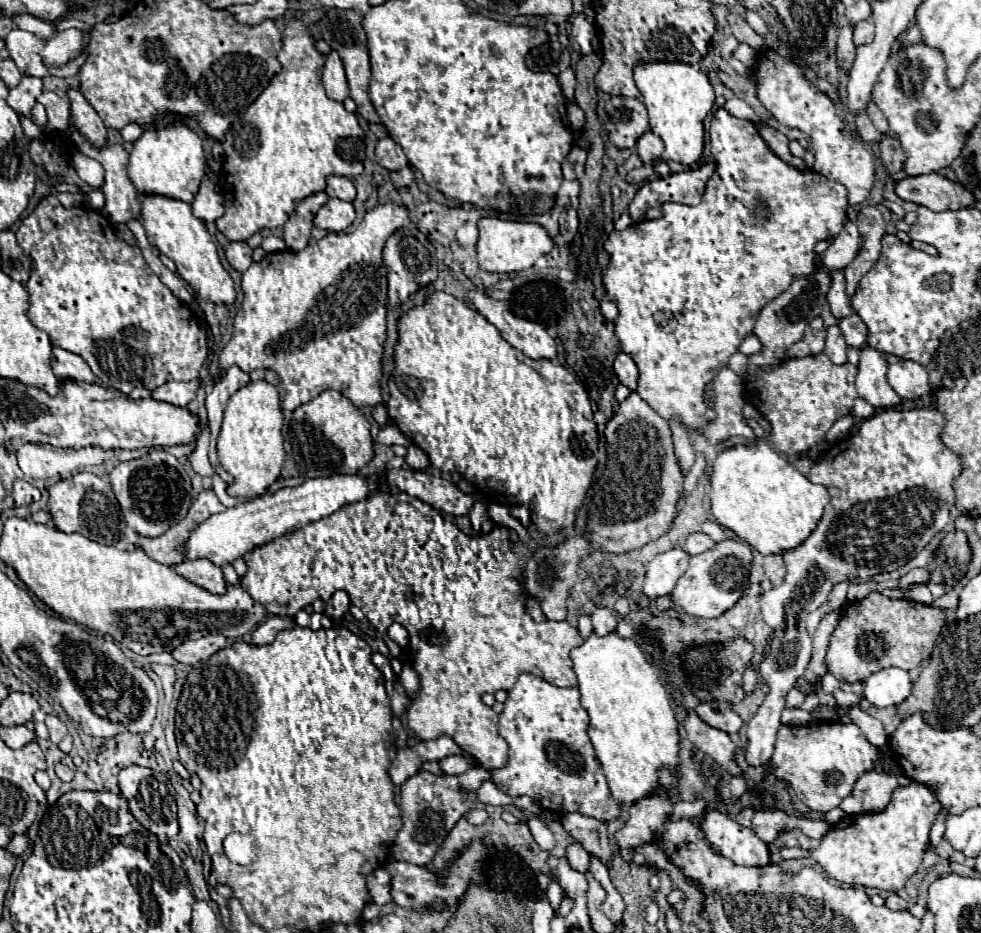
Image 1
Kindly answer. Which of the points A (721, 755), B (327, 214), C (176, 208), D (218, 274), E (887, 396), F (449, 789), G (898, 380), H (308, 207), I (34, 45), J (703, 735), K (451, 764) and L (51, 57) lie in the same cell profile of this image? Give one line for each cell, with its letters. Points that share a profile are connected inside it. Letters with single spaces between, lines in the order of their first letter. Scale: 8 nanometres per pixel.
A J
B
C D
E
F
G
H
I
K
L

